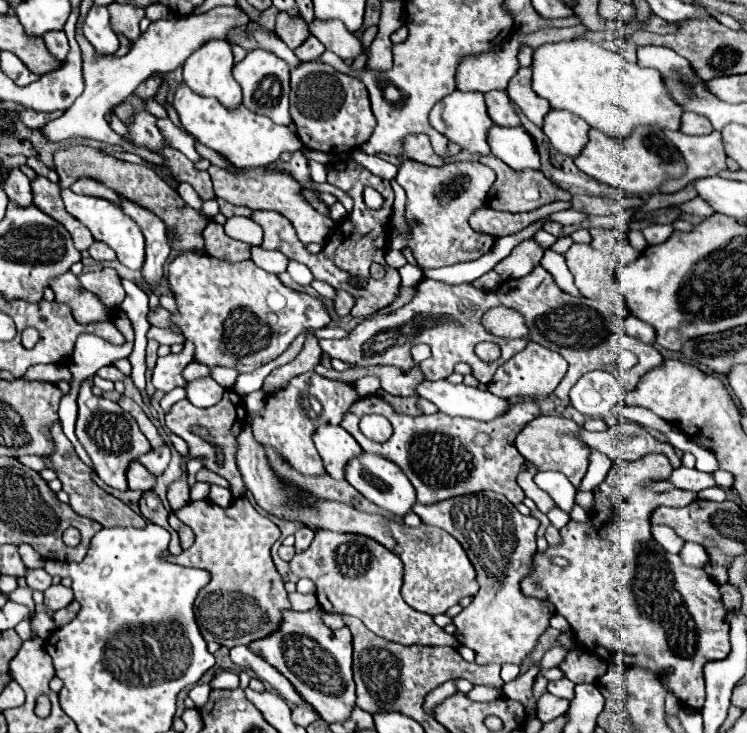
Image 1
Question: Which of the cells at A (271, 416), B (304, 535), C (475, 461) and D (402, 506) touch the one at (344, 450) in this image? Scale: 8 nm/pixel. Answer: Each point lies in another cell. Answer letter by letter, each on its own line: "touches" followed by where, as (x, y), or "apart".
A: touches (315, 445)
B: apart
C: touches (352, 437)
D: touches (348, 462)

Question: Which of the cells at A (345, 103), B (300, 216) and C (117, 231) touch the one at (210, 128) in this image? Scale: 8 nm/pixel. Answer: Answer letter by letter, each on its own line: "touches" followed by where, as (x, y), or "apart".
A: touches (301, 141)
B: touches (252, 167)
C: apart

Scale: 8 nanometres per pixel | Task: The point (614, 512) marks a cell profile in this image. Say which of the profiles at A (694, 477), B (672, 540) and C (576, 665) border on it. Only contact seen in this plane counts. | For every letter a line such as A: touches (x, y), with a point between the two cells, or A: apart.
A: touches (687, 489)
B: touches (660, 545)
C: touches (591, 652)

